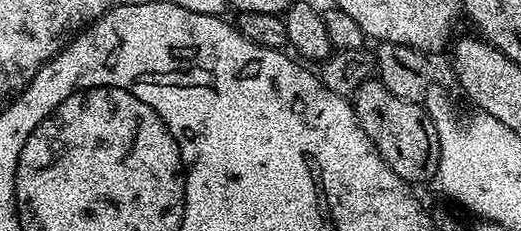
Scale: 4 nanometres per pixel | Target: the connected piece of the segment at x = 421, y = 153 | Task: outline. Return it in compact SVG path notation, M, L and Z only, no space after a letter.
M371 78L368 82L364 82L364 86L360 86L360 90L356 90L356 94L352 97L352 103L364 134L368 134L368 138L372 138L380 158L384 158L384 162L400 179L411 186L417 186L417 184L426 184L429 180L431 183L437 177L438 163L440 162L438 135L432 118L422 104L404 102L404 98L396 98L396 94L392 94L392 90L388 90L388 86L384 86L377 78Z

